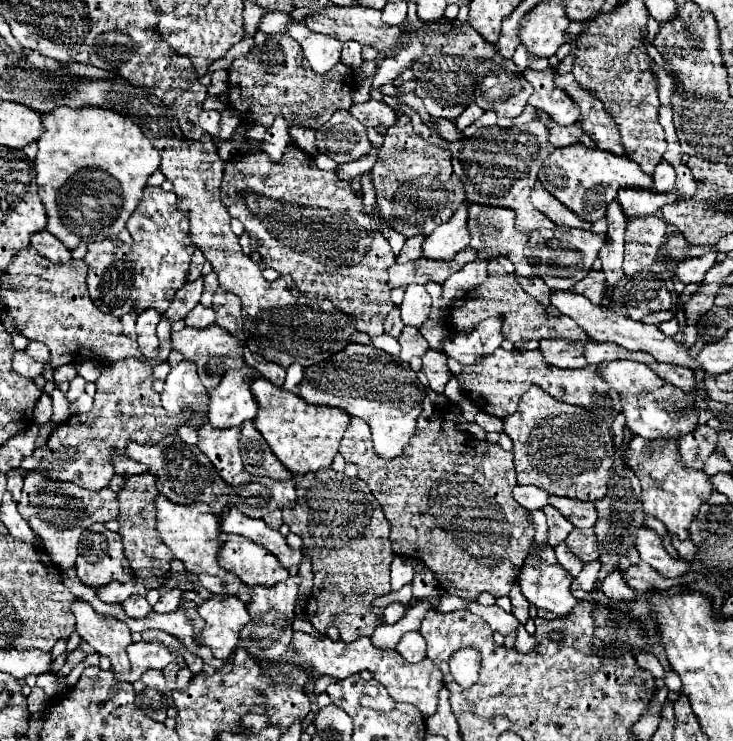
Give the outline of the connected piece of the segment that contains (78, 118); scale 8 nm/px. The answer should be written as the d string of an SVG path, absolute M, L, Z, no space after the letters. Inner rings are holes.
M58 106L52 112L44 112L42 114L42 126L44 126L44 134L38 140L38 156L34 160L34 168L36 168L36 182L38 182L38 196L46 208L46 216L48 216L48 224L46 230L52 232L66 248L74 250L80 242L98 242L104 238L112 238L116 236L128 222L128 218L132 216L132 212L136 210L140 198L142 198L142 190L146 186L146 180L152 172L158 170L160 166L160 154L158 150L150 144L150 140L142 134L140 126L136 126L132 120L128 120L124 114L108 110L108 108L100 108L100 106L82 106L82 108L70 108L70 106Z

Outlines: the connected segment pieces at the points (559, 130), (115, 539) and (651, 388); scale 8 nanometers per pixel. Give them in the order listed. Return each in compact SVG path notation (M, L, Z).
M540 110L536 112L536 120L546 126L546 130L548 130L548 144L554 146L554 148L572 146L584 136L584 130L582 130L580 122L574 122L574 124L568 124L568 126L560 126L560 124L556 124L552 120L552 116L548 116L546 112L540 112Z
M104 524L86 528L78 542L76 560L78 578L96 588L112 580L130 582L130 564L122 550L122 538L118 532L110 532Z
M612 360L598 364L598 376L618 392L622 414L626 416L626 426L648 440L654 438L676 438L680 434L688 434L698 426L698 414L690 404L690 398L674 384L668 384L660 376L642 364L632 360Z

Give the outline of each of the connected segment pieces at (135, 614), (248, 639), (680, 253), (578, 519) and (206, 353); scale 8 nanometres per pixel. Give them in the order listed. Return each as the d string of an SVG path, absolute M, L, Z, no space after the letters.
M130 596L128 600L122 602L122 606L128 618L144 618L152 612L152 606L142 596Z
M298 576L288 578L282 584L274 586L254 586L252 598L246 604L252 620L242 628L242 640L246 644L246 650L250 650L254 656L262 660L278 660L286 654L290 646L292 636L292 620L294 620L294 606L296 606L296 594L298 594Z
M676 232L676 234L672 234L667 238L665 249L673 260L686 260L688 258L688 250L690 250L690 242L682 234Z
M552 496L550 504L554 508L558 508L578 528L592 528L598 520L598 514L596 514L596 508L592 502L578 502L578 500L570 500L570 498Z
M212 324L210 328L206 330L200 330L200 328L184 328L180 332L172 332L172 348L178 350L184 360L190 360L198 366L198 376L200 380L208 386L208 388L214 388L218 386L218 382L222 380L222 374L230 368L238 370L244 366L244 360L242 360L242 342L238 342L234 336L230 336L230 332L226 332L224 328Z

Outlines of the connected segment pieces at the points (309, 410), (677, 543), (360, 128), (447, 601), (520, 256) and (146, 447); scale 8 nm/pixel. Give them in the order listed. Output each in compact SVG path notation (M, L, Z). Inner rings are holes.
M256 378L254 396L260 404L258 416L254 418L256 428L260 428L262 436L266 438L268 446L276 454L276 458L294 474L304 476L308 472L318 472L332 466L334 456L338 454L338 446L342 434L350 422L350 416L340 408L326 408L326 406L312 406L306 404L300 396L280 390L266 378Z
M670 536L672 538L672 546L676 548L676 552L684 558L684 560L688 560L688 562L692 562L694 560L694 552L696 552L696 548L694 548L694 542L688 538L688 540L680 540L678 536Z
M336 110L332 118L316 130L316 148L336 164L344 164L366 156L372 150L372 142L366 136L366 126L358 118L348 110Z
M444 594L440 598L440 606L438 606L438 612L450 612L450 610L456 610L456 608L466 608L470 602L460 598L460 596L450 596L450 594Z
M468 204L468 230L472 236L470 246L474 250L496 250L516 266L518 274L528 276L530 264L524 256L524 244L528 238L514 230L512 210Z
M164 436L156 444L130 442L124 448L124 452L128 458L146 464L154 476L160 476L160 478L156 478L156 488L170 502L184 504L184 506L192 506L196 502L206 502L216 516L220 516L222 510L226 508L230 486L218 476L212 462L196 446L190 446L182 440L178 440L178 436Z

